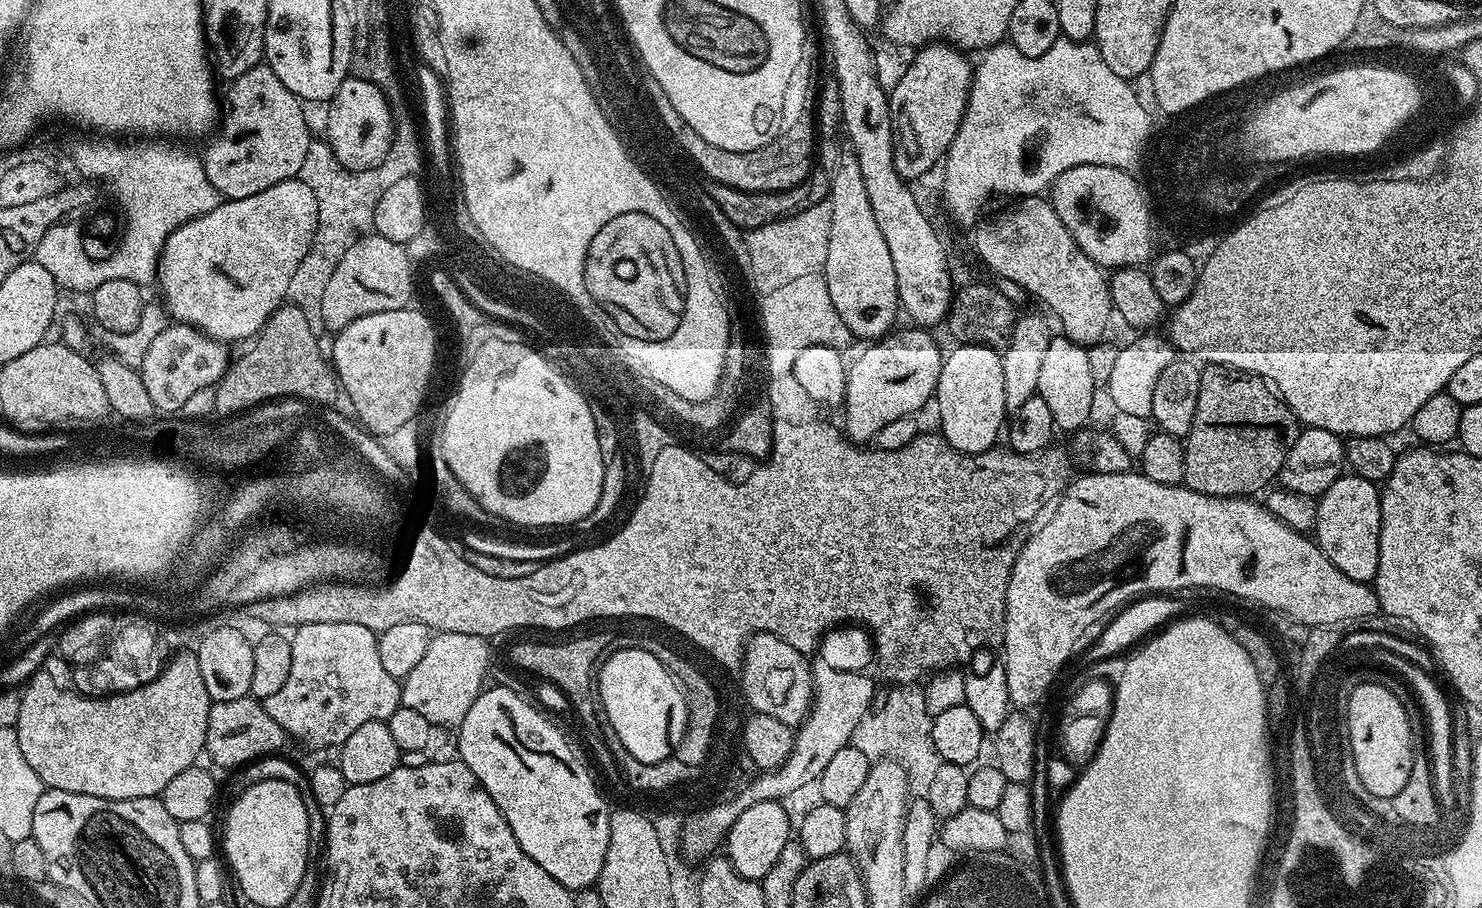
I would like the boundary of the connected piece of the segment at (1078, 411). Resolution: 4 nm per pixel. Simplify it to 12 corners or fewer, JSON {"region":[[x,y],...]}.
{"region":[[1053,335],[1036,395],[1061,433],[1091,418],[1088,348]]}

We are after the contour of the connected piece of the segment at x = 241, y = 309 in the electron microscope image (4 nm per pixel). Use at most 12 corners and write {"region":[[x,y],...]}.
{"region":[[299,178],[224,200],[161,251],[167,315],[248,342],[314,242]]}

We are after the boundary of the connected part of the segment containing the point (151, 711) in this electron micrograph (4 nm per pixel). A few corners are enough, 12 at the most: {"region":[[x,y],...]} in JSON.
{"region":[[195,651],[83,700],[47,670],[18,746],[45,789],[159,797],[204,752]]}

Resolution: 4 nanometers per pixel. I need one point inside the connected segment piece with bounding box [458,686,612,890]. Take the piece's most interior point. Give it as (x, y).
(548, 798)

